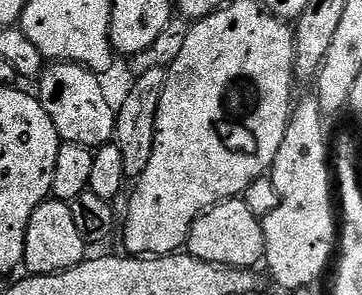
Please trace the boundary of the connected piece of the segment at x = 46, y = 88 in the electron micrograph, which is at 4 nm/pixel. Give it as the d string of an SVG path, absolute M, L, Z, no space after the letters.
M71 61L47 64L42 76L37 78L38 102L44 111L48 111L48 119L52 119L59 138L65 144L83 145L85 149L96 151L101 145L113 142L116 109L113 104L110 106L102 81L99 74Z

